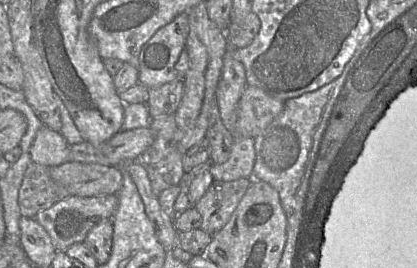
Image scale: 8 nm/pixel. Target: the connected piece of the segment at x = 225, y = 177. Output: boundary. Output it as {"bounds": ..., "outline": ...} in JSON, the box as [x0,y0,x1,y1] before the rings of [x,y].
{"bounds":[210,136,254,181],"outline":[[[234,136],[228,160],[223,164],[212,164],[210,172],[214,181],[234,181],[240,178],[250,178],[254,163],[254,139]]]}

